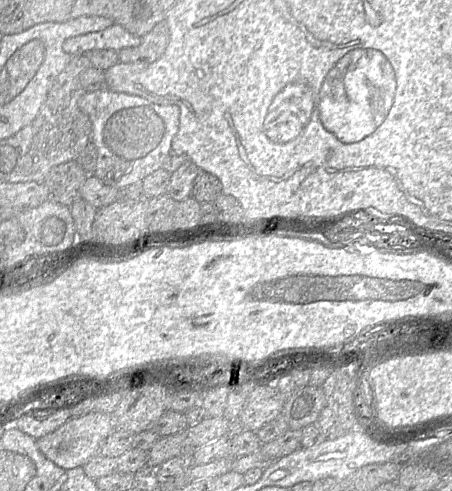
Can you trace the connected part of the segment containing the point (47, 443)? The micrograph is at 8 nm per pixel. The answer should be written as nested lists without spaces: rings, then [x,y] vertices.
[[[90,412],[78,418],[71,418],[55,431],[36,439],[39,450],[59,467],[70,469],[82,467],[91,458],[100,454],[105,439],[114,431],[112,414]]]

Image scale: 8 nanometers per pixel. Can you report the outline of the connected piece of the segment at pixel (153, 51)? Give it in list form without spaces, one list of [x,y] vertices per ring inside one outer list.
[[[166,20],[157,23],[151,31],[141,38],[140,45],[122,48],[118,51],[120,62],[142,61],[151,63],[157,60],[165,51],[170,38]]]

